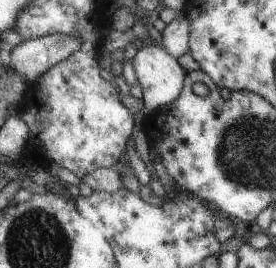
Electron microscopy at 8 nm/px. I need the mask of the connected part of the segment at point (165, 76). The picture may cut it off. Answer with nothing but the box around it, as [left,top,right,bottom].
[131,40,186,116]

